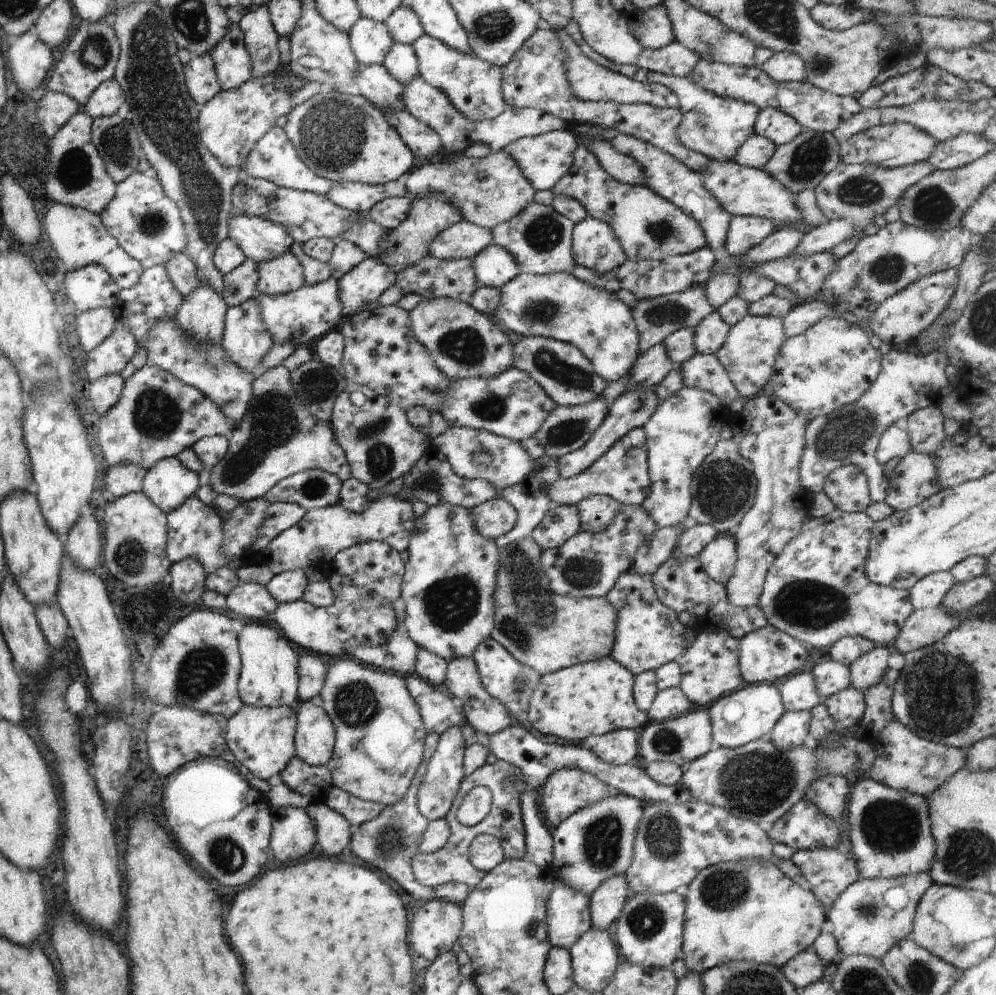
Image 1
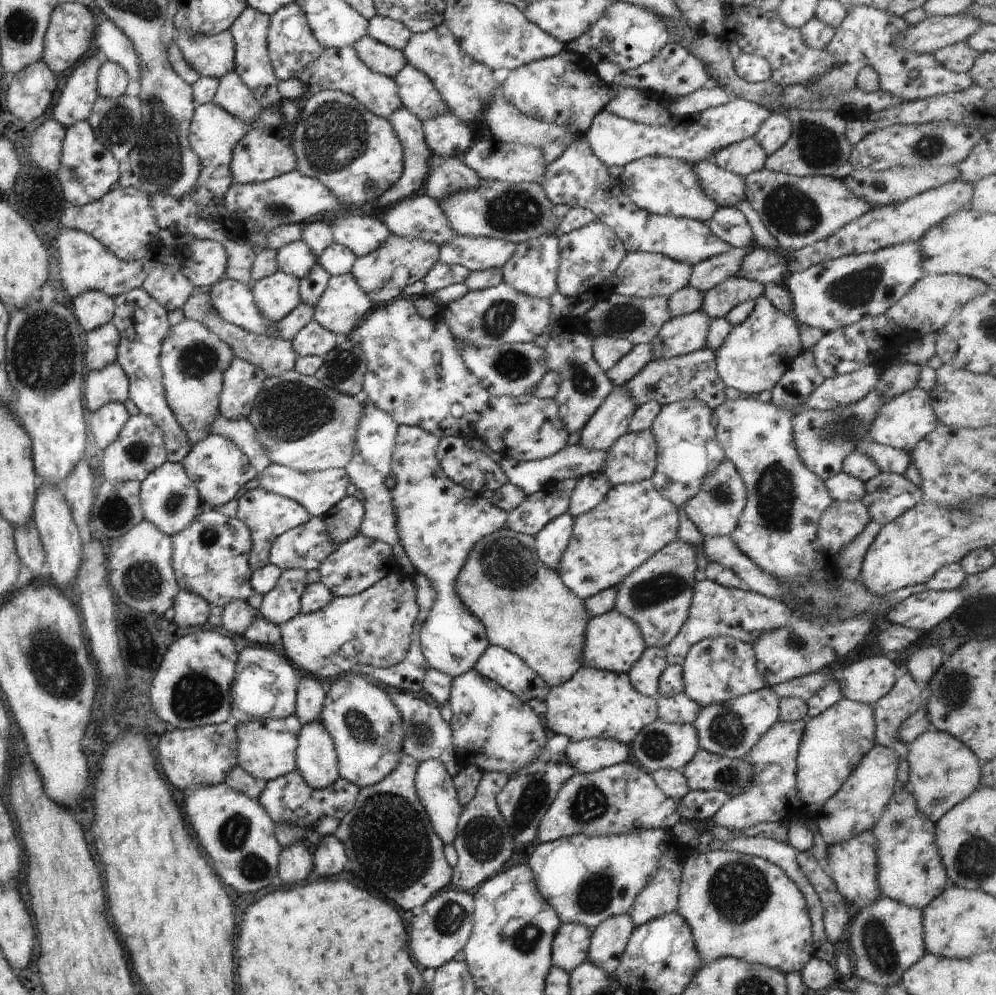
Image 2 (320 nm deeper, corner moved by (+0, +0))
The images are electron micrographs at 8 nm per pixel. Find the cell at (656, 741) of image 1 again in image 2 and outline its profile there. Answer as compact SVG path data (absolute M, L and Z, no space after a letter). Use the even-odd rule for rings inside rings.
M659 720L646 724L630 742L631 758L649 774L657 769L679 769L698 751L698 740L693 725L664 723Z

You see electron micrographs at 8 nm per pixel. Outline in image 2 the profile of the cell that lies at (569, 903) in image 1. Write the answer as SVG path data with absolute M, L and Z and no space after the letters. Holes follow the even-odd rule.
M560 923L551 941L551 964L569 974L577 965L585 963L590 933L583 925Z

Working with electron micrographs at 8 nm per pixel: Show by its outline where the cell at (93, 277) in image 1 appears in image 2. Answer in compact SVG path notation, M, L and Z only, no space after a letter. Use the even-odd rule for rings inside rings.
M90 290L72 298L70 306L82 333L86 333L110 322L114 313L114 297Z

